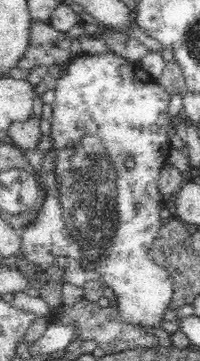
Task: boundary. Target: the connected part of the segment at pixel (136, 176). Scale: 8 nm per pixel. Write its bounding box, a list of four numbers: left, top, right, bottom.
[19,51,174,332]

